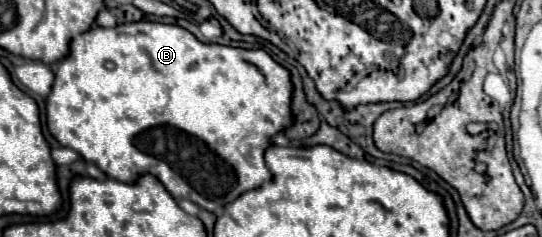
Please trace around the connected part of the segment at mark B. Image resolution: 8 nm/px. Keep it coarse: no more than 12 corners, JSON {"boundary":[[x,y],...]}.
{"boundary":[[157,22],[71,42],[47,128],[221,214],[291,72]]}

